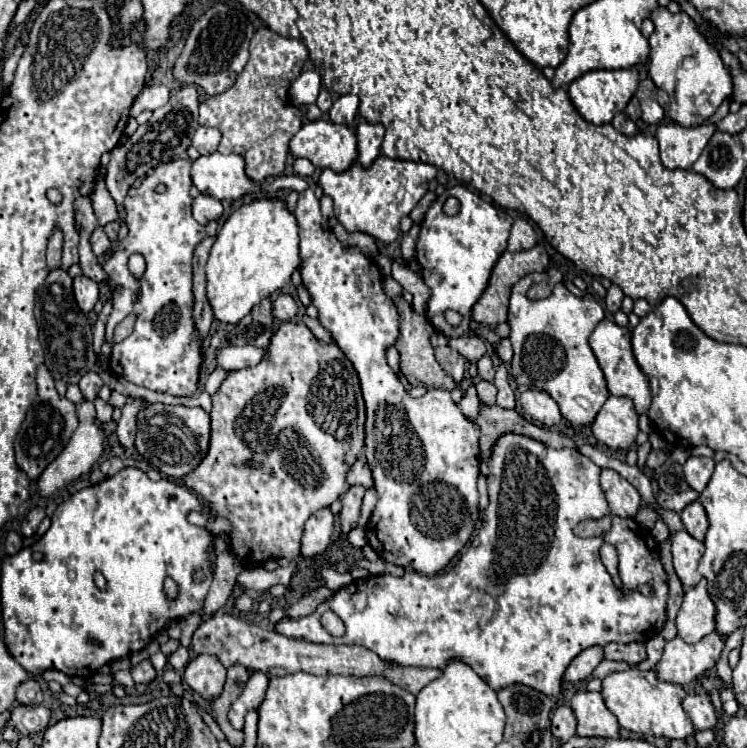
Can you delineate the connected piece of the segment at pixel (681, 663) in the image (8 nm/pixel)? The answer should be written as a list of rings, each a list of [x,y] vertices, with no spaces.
[[[711,632],[701,638],[697,644],[687,644],[681,638],[673,638],[665,644],[663,658],[657,664],[659,680],[673,684],[689,684],[695,678],[703,676],[721,658],[727,636]]]

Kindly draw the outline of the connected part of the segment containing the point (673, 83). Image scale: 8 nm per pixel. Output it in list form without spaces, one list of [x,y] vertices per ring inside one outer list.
[[[657,8],[651,14],[655,32],[649,36],[651,62],[649,78],[657,88],[669,94],[669,116],[679,126],[699,126],[713,116],[719,104],[731,96],[731,76],[719,52],[697,32],[695,22],[685,14],[671,14],[667,8]]]

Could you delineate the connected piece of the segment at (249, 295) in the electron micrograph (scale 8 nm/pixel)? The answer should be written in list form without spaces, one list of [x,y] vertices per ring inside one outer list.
[[[257,200],[239,208],[217,234],[207,260],[207,300],[213,318],[237,324],[257,302],[283,288],[301,266],[295,216],[281,200]]]

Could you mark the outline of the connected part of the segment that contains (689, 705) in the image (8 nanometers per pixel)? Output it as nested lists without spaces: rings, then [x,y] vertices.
[[[689,694],[683,698],[683,710],[691,718],[695,730],[709,730],[717,726],[717,714],[709,696]]]

